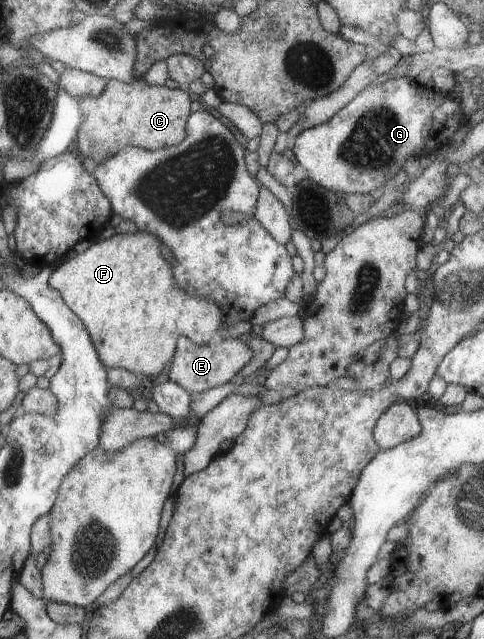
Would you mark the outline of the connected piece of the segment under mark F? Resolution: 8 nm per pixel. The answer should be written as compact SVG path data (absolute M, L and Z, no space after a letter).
M113 230L106 233L101 238L97 238L86 250L77 253L75 257L62 259L56 263L47 282L48 287L59 291L64 303L79 316L83 326L90 335L91 342L94 344L95 350L98 352L99 359L104 367L122 368L138 376L144 375L149 377L150 375L158 376L160 374L160 371L164 369L164 363L171 361L175 355L174 343L176 343L176 337L187 337L192 340L192 343L200 346L210 344L212 337L215 336L215 331L219 329L219 323L222 322L222 313L214 302L205 300L202 297L198 298L197 296L188 295L187 292L182 291L182 289L176 285L175 279L172 279L172 275L170 275L170 265L160 257L158 239L156 239L154 235L150 235L150 233L140 233L138 230L133 234L119 233Z

